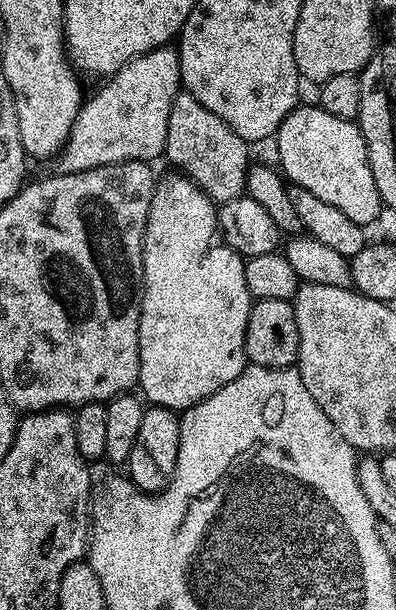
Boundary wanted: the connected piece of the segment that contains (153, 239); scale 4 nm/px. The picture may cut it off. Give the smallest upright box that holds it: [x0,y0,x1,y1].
[138,174,254,414]

